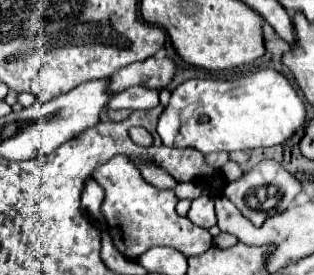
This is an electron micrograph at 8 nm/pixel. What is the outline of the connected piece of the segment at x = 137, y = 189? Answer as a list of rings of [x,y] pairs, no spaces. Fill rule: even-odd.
[[[113,157],[99,169],[95,169],[93,179],[105,189],[103,215],[109,223],[109,231],[115,247],[127,257],[137,259],[141,253],[155,245],[167,245],[183,255],[199,255],[213,245],[213,237],[207,229],[191,223],[189,217],[181,217],[175,209],[177,197],[173,191],[161,191],[151,187],[139,173],[139,169],[125,157]]]

